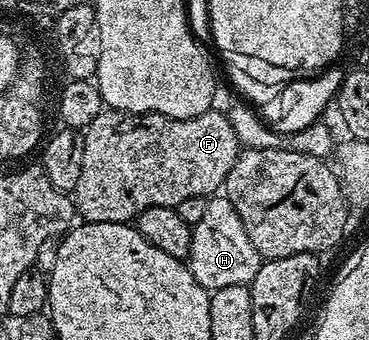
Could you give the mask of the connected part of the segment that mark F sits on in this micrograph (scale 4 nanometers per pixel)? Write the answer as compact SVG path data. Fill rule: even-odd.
M105 109L98 113L98 117L94 117L94 121L90 121L90 125L83 132L84 148L82 149L82 174L78 176L78 185L74 192L74 211L79 218L85 223L126 223L131 224L137 215L140 215L146 209L151 207L174 207L182 201L186 201L186 197L212 197L223 188L224 183L228 180L230 169L234 165L234 161L241 153L242 146L235 136L231 121L223 110L213 109L202 113L196 119L171 119L165 115L131 115L129 111L114 111Z

